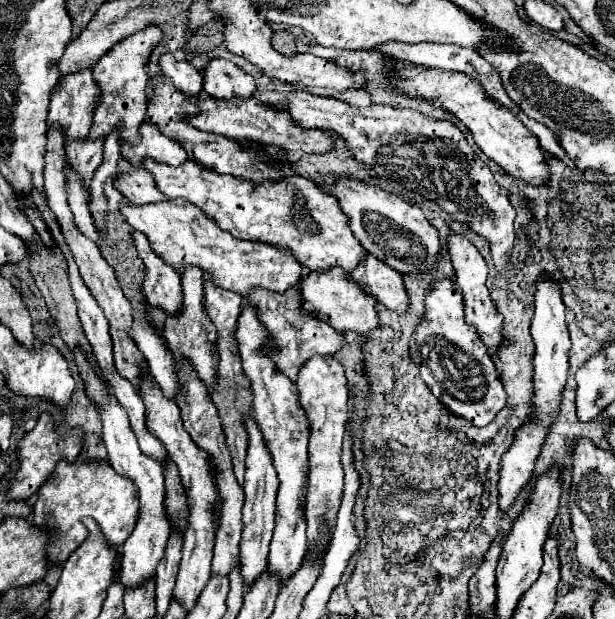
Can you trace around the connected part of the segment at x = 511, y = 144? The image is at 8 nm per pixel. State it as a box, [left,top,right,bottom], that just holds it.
[389,62,549,186]

